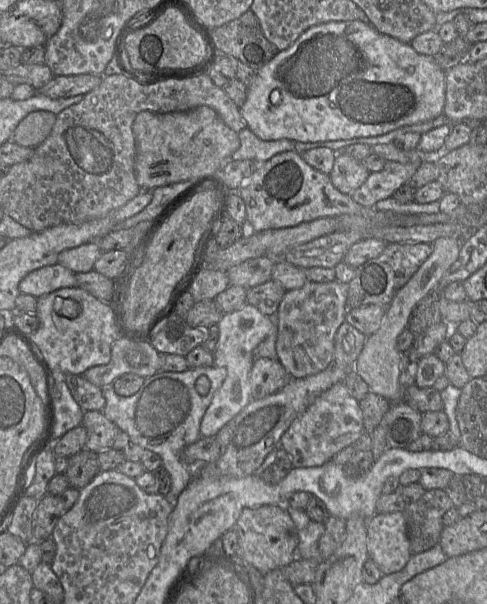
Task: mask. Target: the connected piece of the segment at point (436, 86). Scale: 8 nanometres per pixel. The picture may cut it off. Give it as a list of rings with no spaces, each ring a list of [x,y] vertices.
[[[360,20],[330,21],[305,30],[288,48],[278,53],[256,71],[253,83],[247,87],[247,97],[239,108],[246,128],[261,140],[289,139],[295,142],[321,142],[346,140],[357,137],[372,137],[388,133],[397,128],[433,120],[444,111],[446,71],[441,69],[433,56],[417,53],[410,43],[378,32],[371,24]]]

